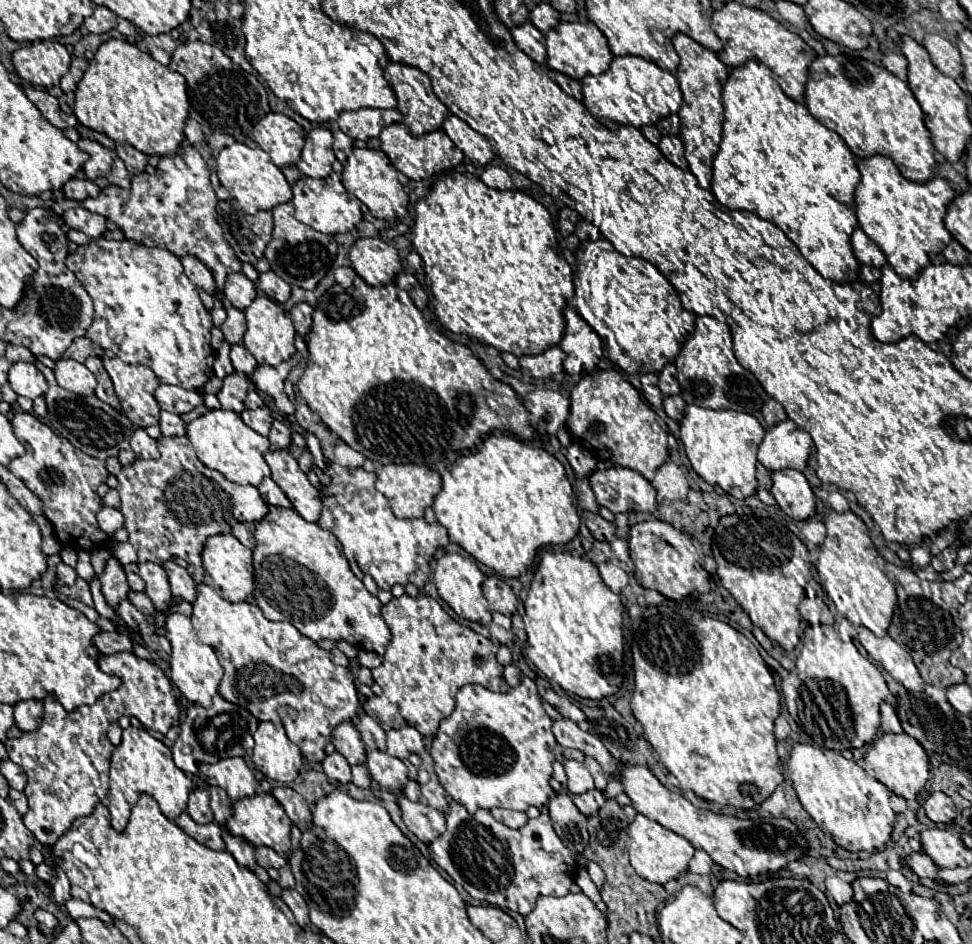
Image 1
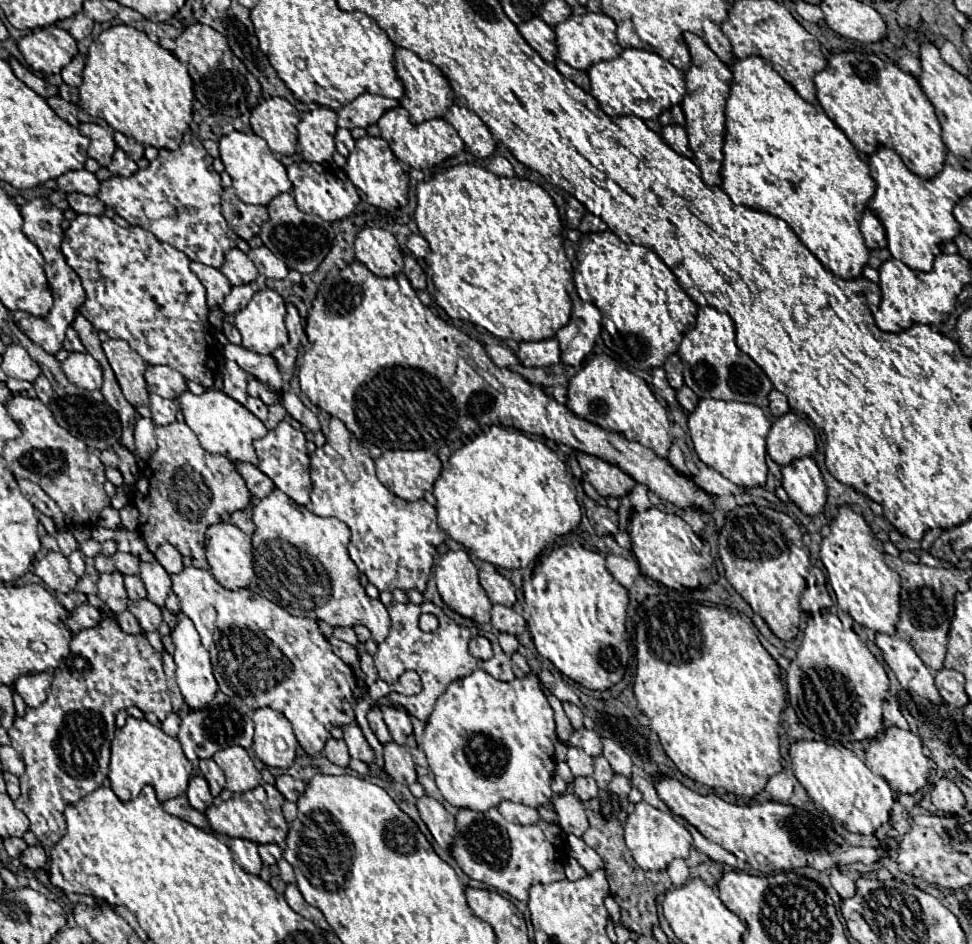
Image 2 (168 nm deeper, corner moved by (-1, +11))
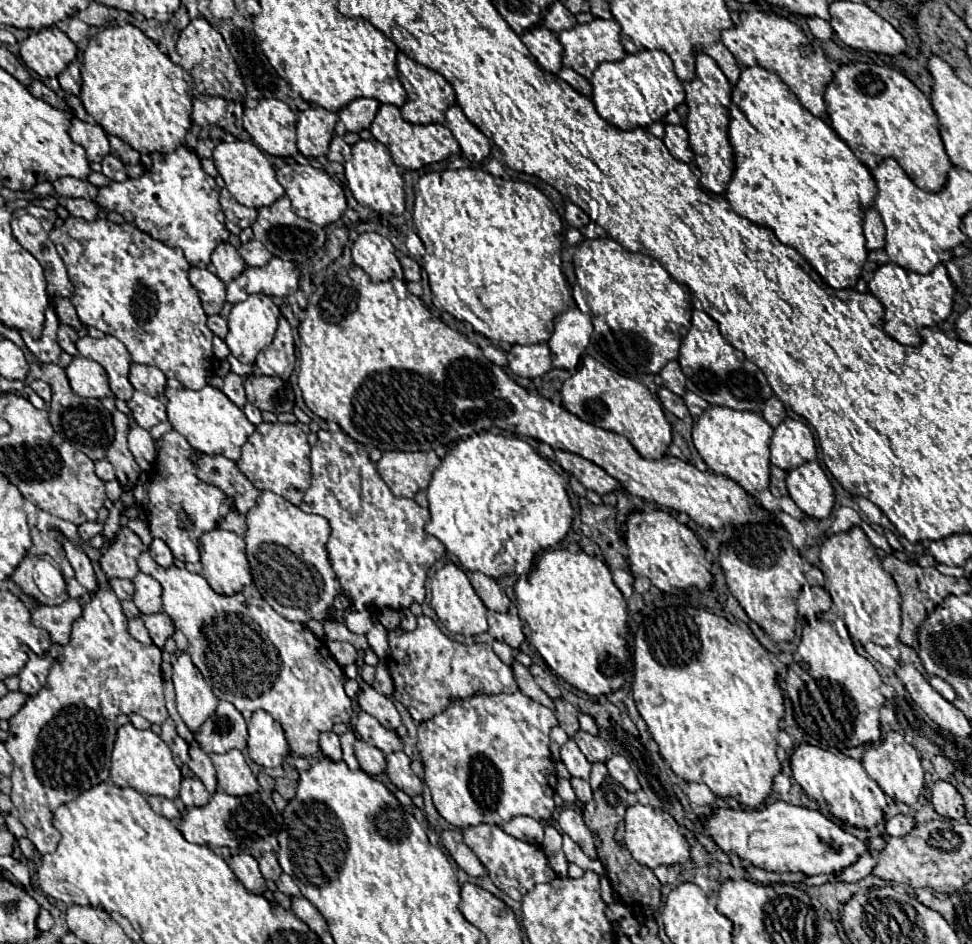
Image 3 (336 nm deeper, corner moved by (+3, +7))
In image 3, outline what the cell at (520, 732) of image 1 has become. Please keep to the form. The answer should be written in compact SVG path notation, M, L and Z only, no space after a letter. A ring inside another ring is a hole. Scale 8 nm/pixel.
M516 691L516 693L510 693L510 695L506 695L506 693L498 693L498 695L478 693L478 695L472 695L468 699L452 699L442 713L438 713L432 719L420 723L418 725L418 751L420 751L420 757L424 761L424 781L430 787L432 801L434 801L438 813L448 823L452 823L460 829L470 827L470 825L480 825L480 823L504 825L504 821L510 821L516 815L528 815L536 821L548 821L552 817L552 811L554 811L552 797L554 797L554 789L556 789L556 769L554 769L554 763L552 763L552 757L550 757L550 729L554 725L558 725L554 711L544 707L538 701L532 701L522 691Z

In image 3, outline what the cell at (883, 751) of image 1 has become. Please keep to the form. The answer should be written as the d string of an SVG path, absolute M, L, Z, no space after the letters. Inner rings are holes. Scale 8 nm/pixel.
M896 731L886 733L884 741L878 747L870 747L864 753L862 765L866 773L880 785L880 789L894 801L900 801L906 805L914 805L918 801L918 795L924 787L924 769L922 769L918 751L900 733Z

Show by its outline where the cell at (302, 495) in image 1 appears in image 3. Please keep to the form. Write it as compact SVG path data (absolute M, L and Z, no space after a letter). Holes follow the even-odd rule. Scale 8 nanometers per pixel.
M260 423L242 445L242 457L236 465L260 491L274 491L292 505L300 505L310 485L310 445L306 433L292 423Z

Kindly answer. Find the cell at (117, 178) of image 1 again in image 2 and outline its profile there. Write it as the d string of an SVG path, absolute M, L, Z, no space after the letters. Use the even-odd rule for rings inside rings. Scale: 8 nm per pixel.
M116 149L116 153L112 155L112 163L108 165L108 169L110 169L112 175L120 175L120 177L130 177L132 173L138 171L136 163L122 149Z

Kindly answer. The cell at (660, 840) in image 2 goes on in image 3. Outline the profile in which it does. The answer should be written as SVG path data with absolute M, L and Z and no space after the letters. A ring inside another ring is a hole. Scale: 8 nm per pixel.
M632 805L626 809L626 835L624 835L624 843L628 847L628 851L632 853L632 857L650 869L656 869L660 865L674 865L680 863L684 865L690 857L690 847L688 841L682 837L682 833L678 831L678 823L674 821L672 815L668 815L666 811L656 811L652 805Z

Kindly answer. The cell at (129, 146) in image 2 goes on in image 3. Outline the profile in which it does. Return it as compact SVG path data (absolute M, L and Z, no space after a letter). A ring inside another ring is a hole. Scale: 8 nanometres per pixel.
M110 135L108 141L110 141L110 151L112 151L124 165L136 165L136 163L140 163L140 153L134 151L128 143L124 143L122 139L118 139L118 137L114 137L114 135Z

